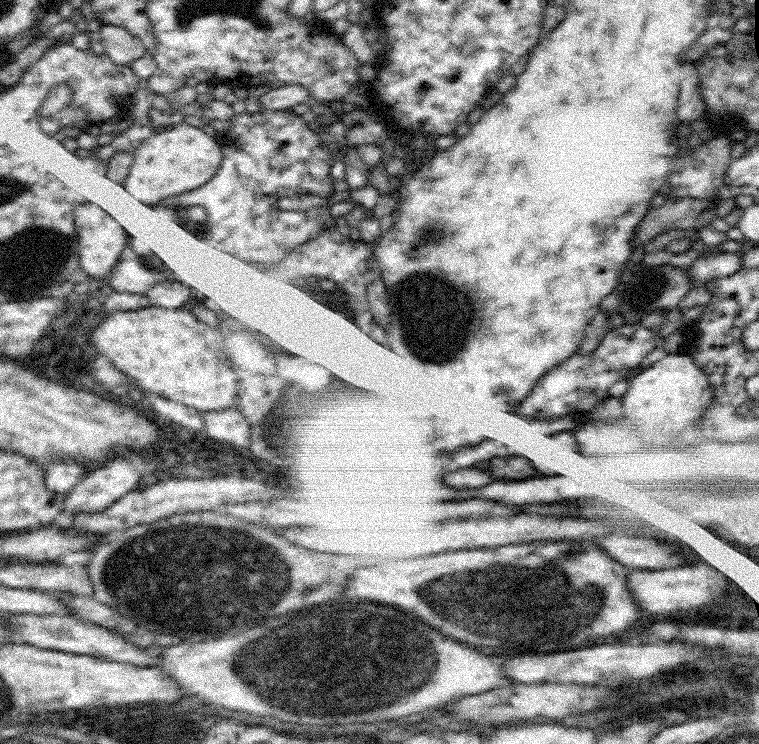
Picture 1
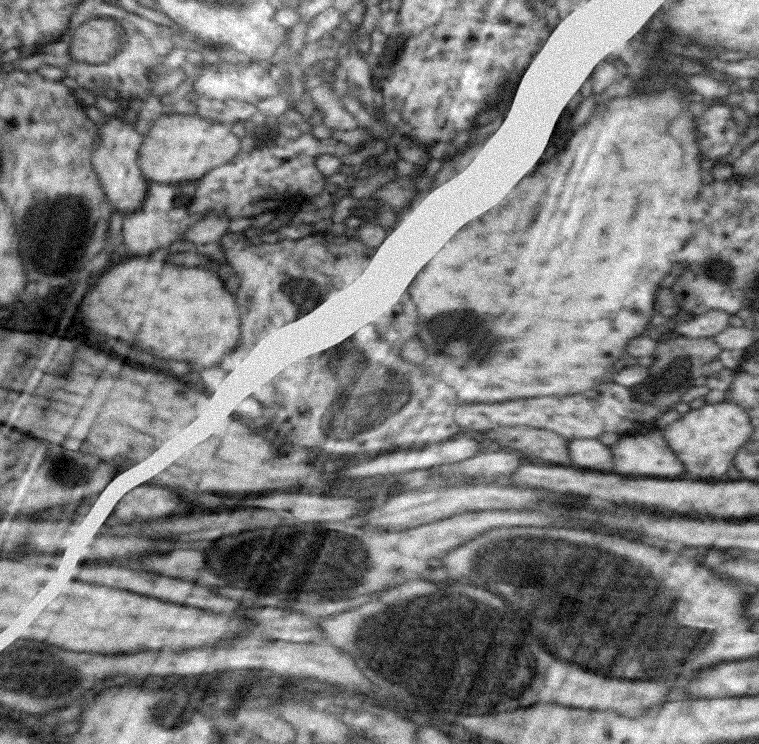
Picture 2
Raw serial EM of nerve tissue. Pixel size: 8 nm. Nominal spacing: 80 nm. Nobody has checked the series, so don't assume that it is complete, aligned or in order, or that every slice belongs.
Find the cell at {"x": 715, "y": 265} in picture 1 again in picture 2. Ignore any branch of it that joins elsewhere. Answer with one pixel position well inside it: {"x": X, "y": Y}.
{"x": 734, "y": 338}

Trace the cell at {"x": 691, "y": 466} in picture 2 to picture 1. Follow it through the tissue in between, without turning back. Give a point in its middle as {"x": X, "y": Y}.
{"x": 673, "y": 394}

